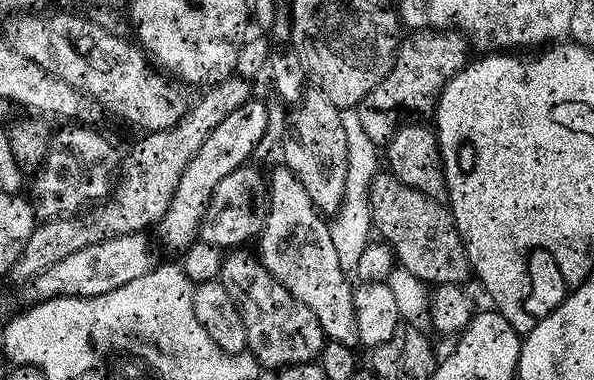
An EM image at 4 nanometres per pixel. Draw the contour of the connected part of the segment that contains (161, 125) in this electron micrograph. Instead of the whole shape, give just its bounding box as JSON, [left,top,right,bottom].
[104,33,187,133]

